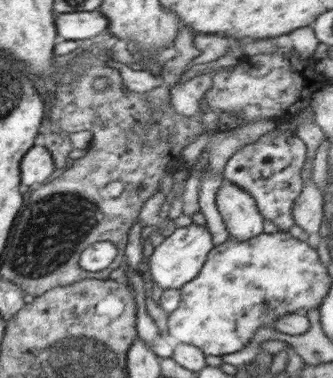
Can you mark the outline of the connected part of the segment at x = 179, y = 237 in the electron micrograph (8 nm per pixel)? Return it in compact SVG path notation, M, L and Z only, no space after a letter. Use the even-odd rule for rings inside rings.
M191 224L179 227L164 241L155 247L149 256L150 273L153 281L162 289L180 289L184 284L192 281L202 269L206 256L212 251L212 235L208 226Z

